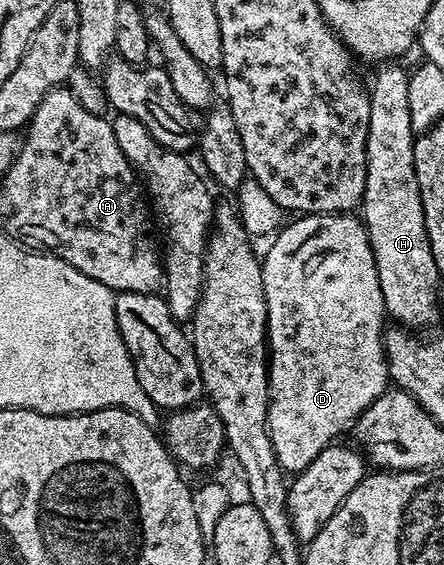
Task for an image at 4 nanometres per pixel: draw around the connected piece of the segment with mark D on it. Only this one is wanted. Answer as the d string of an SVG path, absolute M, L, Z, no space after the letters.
M311 213L298 216L288 225L289 222L268 242L261 274L269 320L269 438L282 470L296 475L313 462L315 455L334 444L345 428L346 432L375 399L387 392L391 382L385 358L385 300L362 218L343 213Z

